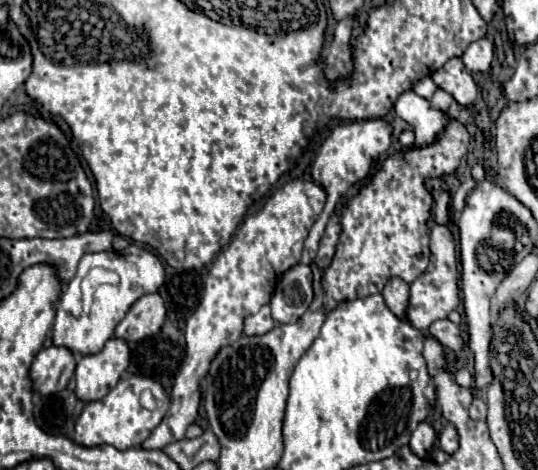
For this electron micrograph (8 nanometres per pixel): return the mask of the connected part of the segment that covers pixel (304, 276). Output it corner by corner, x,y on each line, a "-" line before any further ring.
296,264
286,270
270,300
272,318
280,324
296,322
312,304
312,270
306,264

